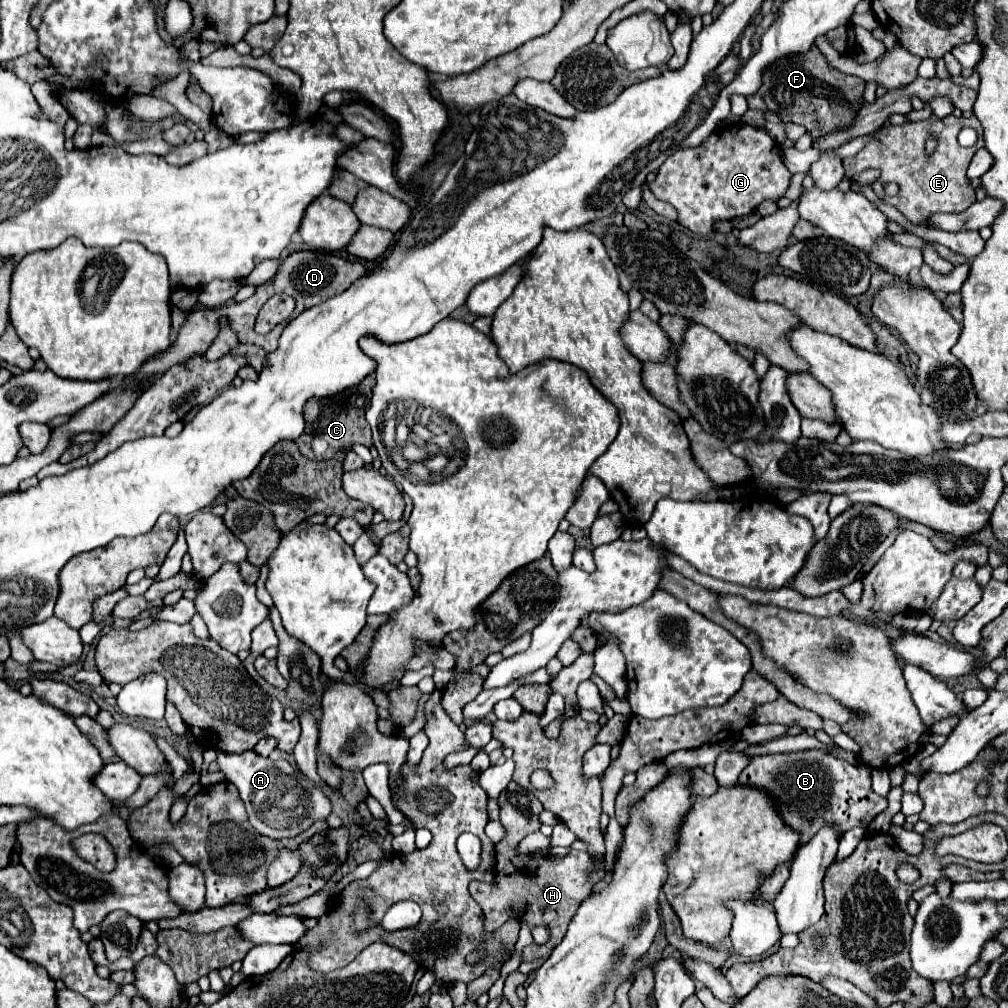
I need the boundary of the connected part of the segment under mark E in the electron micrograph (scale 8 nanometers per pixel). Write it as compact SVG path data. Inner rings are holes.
M946 116L946 118L928 118L922 122L912 122L904 126L890 126L878 130L878 140L866 144L856 156L844 158L844 176L854 178L856 170L868 170L878 168L880 178L874 180L870 186L876 192L876 196L896 206L898 210L913 224L926 226L926 220L935 213L960 213L976 202L974 190L968 190L966 186L966 168L976 154L978 148L982 148L982 126L976 116L972 116L972 128L978 130L978 142L972 148L962 148L956 140L958 132L968 124L966 118ZM928 138L934 138L938 142L936 150L926 156L924 144ZM884 182L898 182L900 192L894 198L888 198L882 190Z

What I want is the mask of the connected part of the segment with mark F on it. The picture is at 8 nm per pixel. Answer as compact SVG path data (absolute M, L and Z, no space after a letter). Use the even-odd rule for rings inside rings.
M814 46L806 54L788 56L772 64L764 72L762 88L748 98L748 104L750 108L778 114L782 122L802 124L810 138L816 142L826 134L840 132L852 126L856 112L860 110L864 88L866 88L864 80L842 74L840 70L832 68L824 54L818 52L818 48Z

